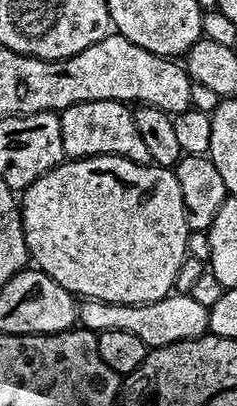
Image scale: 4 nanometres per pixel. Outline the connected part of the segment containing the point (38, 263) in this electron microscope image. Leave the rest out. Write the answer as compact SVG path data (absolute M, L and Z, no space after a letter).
M87 156L84 160L68 159L49 170L37 182L33 182L21 192L21 211L23 213L23 233L27 243L27 255L33 261L34 267L43 272L53 282L57 282L66 292L79 298L100 300L101 302L121 302L122 304L148 304L172 295L177 272L188 256L187 233L185 222L185 206L181 202L181 186L177 182L174 171L161 168L150 162L138 164L120 156Z

